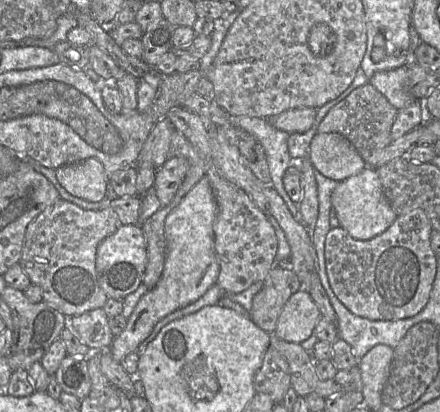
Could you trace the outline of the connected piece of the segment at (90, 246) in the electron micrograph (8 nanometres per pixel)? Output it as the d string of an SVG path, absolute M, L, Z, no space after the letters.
M62 198L28 224L19 263L31 283L41 288L43 301L67 317L67 322L68 318L103 308L108 301L98 280L96 253L100 242L120 225L110 207L85 210Z

